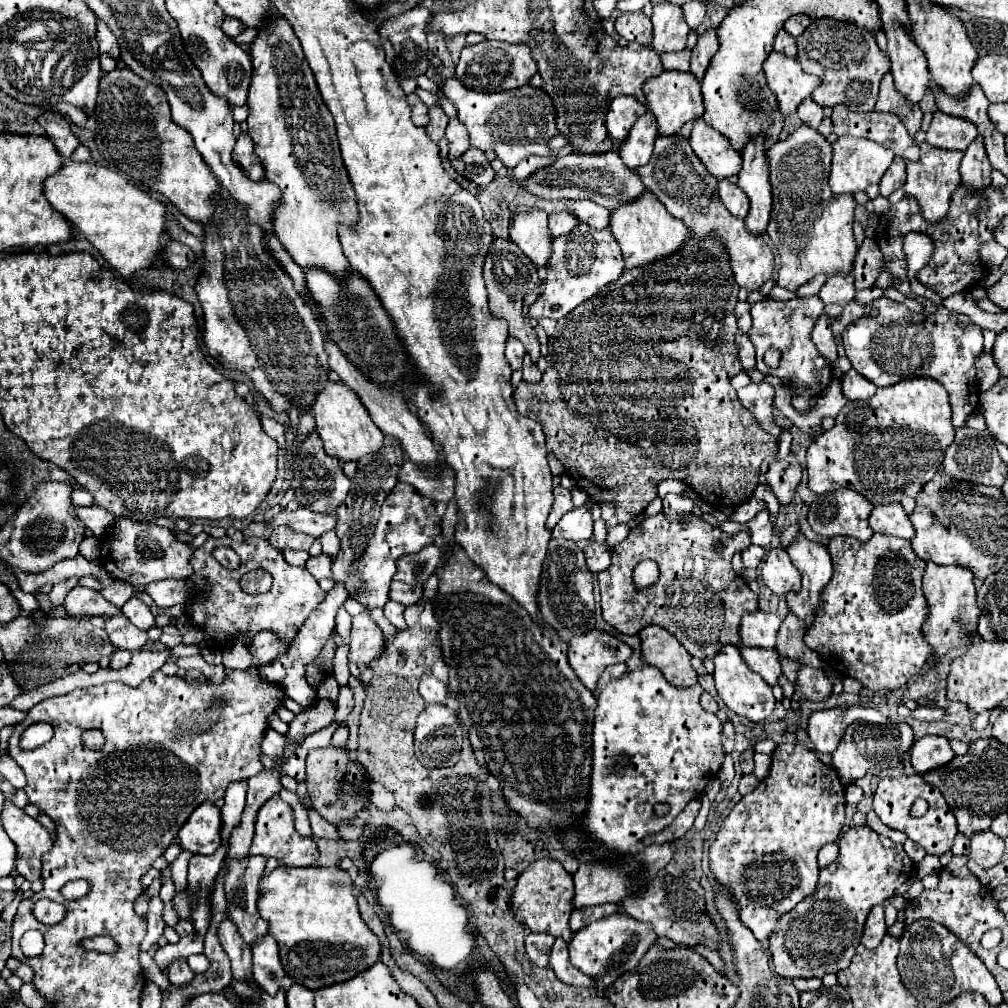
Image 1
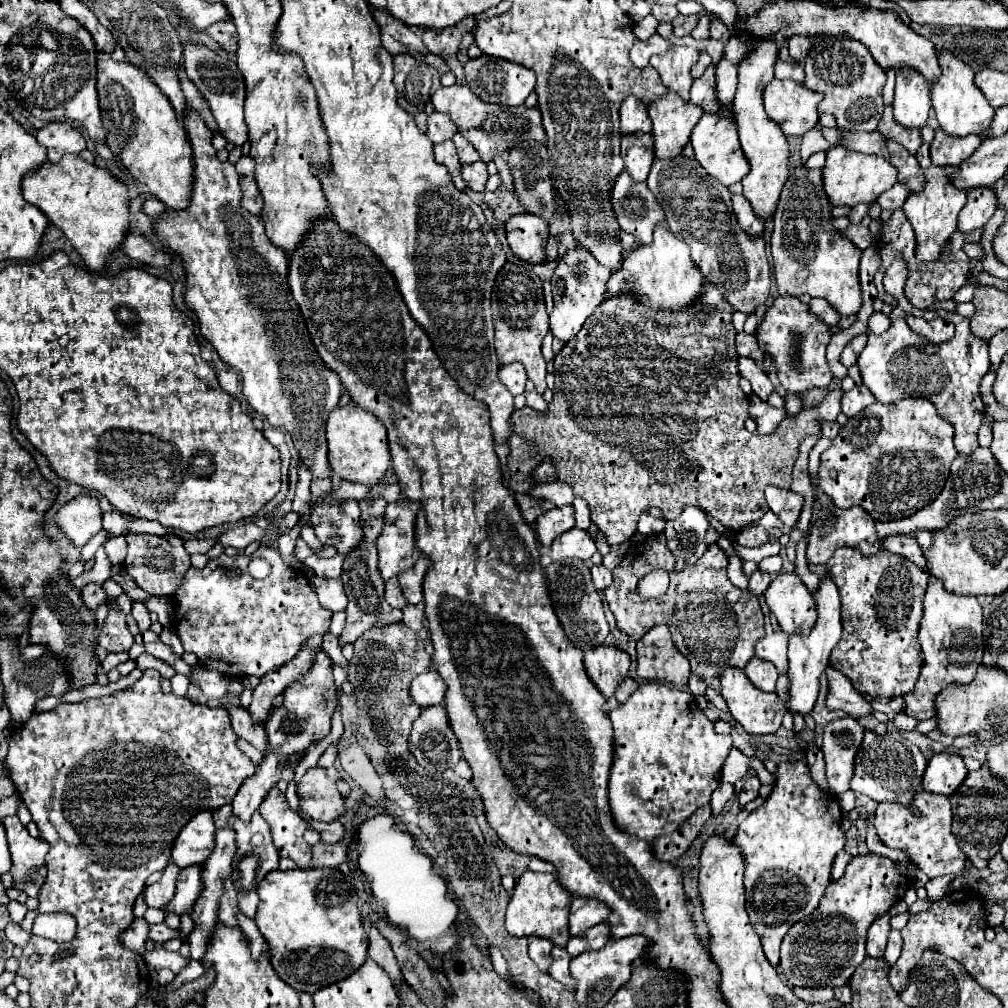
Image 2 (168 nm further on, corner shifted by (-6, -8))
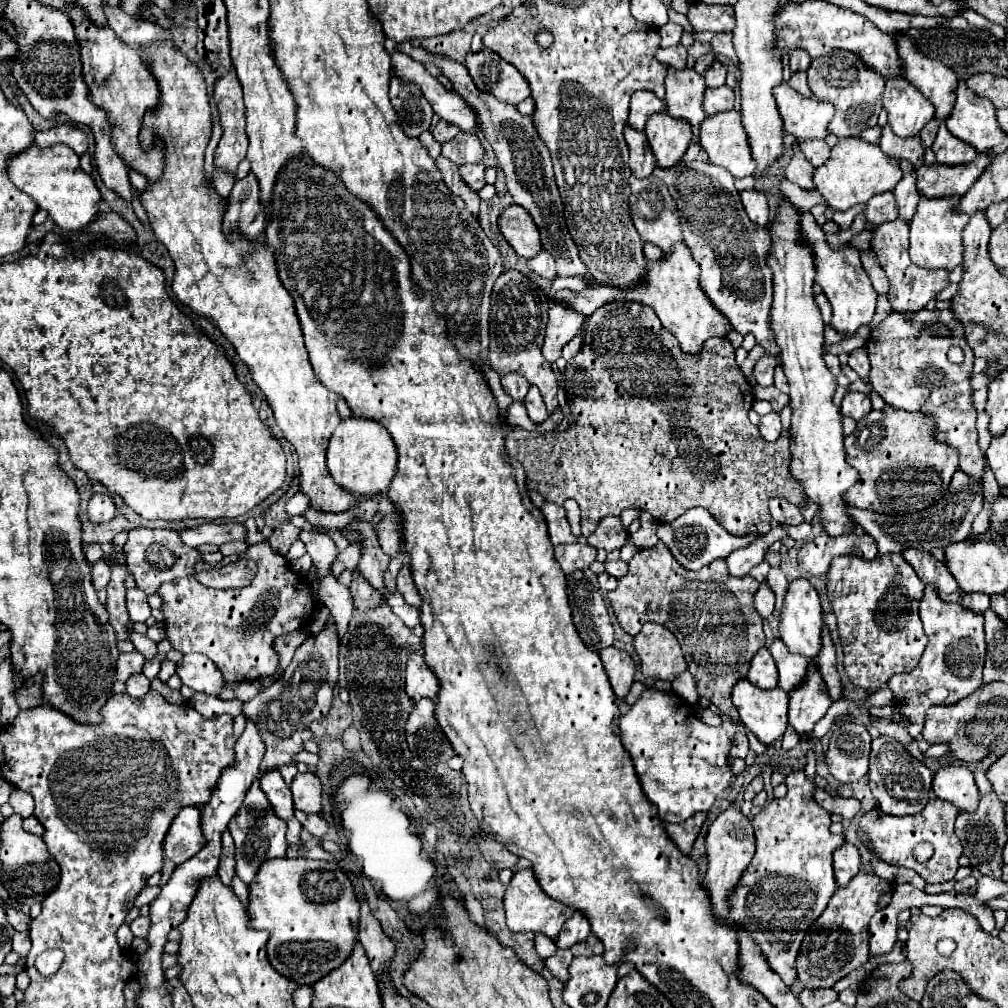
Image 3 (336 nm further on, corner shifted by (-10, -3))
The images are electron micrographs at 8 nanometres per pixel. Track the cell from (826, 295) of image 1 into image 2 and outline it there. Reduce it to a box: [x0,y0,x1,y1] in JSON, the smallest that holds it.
[808,298,840,328]

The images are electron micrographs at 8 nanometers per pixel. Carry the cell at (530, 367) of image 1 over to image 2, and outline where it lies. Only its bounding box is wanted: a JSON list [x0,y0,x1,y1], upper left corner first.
[524,380,548,412]

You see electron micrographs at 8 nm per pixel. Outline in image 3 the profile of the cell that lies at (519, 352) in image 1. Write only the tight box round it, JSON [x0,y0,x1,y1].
[500,373,530,401]

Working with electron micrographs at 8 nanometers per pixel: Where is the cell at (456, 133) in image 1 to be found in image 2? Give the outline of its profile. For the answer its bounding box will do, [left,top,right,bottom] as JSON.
[452,134,480,164]

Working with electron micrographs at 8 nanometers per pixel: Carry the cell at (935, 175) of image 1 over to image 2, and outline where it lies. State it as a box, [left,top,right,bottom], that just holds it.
[902,166,966,262]

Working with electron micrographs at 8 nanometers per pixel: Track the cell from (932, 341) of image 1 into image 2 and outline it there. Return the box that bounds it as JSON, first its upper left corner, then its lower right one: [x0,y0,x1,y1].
[858,316,990,456]

